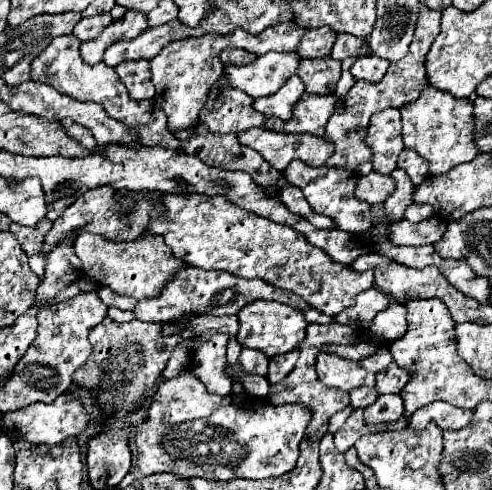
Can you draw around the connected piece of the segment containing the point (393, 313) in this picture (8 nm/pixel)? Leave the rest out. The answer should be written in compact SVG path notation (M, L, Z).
M391 303L385 311L373 319L371 333L377 337L383 337L387 341L397 341L403 333L407 331L407 321L405 321L405 307L399 303Z

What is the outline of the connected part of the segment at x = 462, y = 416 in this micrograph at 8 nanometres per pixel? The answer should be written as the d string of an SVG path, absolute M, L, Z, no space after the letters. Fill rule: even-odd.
M435 401L418 409L411 417L406 429L421 430L431 421L435 421L443 431L445 429L461 429L471 421L473 411L463 411L445 401Z

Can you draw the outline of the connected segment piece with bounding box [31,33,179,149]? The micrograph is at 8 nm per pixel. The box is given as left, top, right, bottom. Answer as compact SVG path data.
M73 33L55 37L47 45L47 49L31 63L31 79L39 81L39 83L47 83L47 85L55 87L59 93L69 95L73 99L101 103L109 117L113 117L121 123L127 123L127 127L131 127L131 131L135 131L143 139L143 143L163 143L165 149L179 149L179 143L175 143L173 133L169 133L169 129L167 129L167 115L163 113L159 103L131 99L113 67L107 67L105 63L87 65L81 59L79 39Z

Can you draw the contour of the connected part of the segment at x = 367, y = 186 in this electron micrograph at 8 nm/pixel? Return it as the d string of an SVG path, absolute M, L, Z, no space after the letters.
M371 171L369 175L359 177L355 195L357 199L367 201L369 205L377 205L377 203L383 203L393 191L395 191L395 181L391 177L375 175L375 171Z

